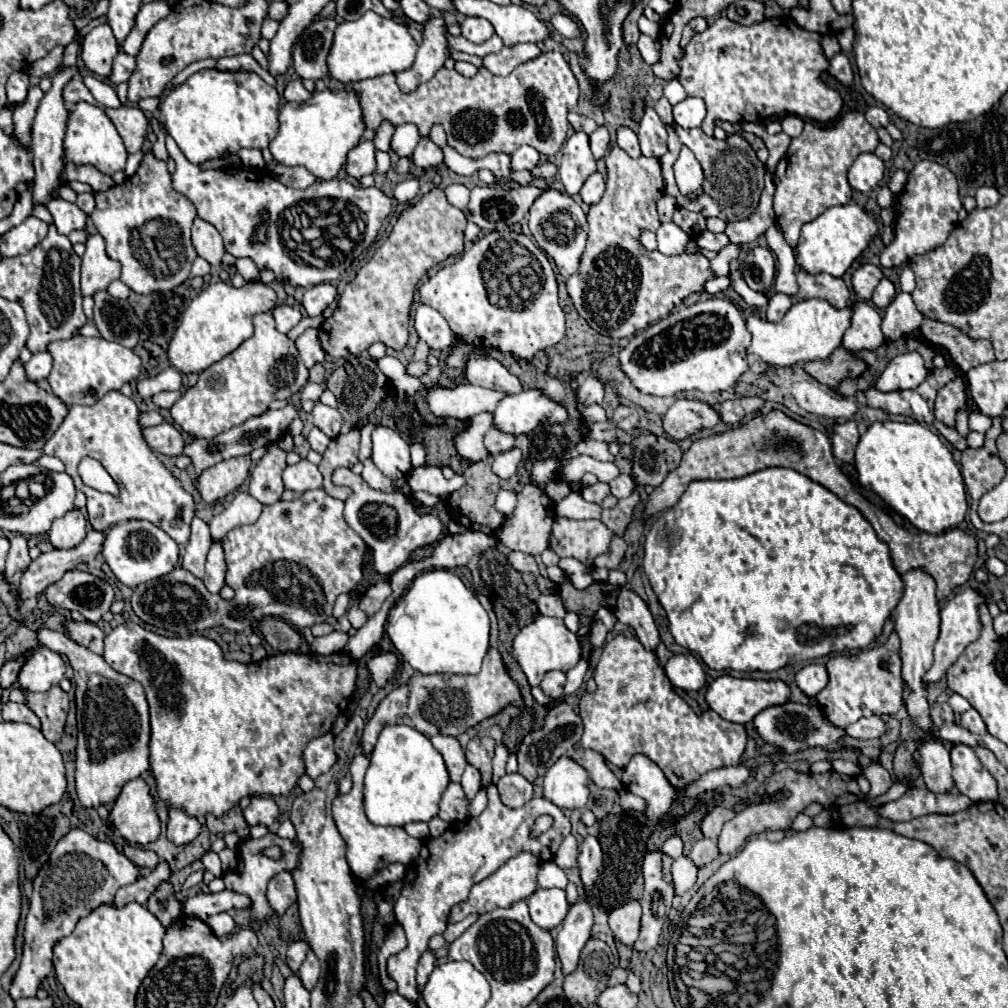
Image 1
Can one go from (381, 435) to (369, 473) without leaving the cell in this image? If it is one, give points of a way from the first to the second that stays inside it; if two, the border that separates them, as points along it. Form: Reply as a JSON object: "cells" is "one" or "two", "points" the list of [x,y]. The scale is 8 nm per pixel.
{"cells":"two","points":[[371,458],[374,461],[374,465],[386,477],[389,477],[397,484]]}

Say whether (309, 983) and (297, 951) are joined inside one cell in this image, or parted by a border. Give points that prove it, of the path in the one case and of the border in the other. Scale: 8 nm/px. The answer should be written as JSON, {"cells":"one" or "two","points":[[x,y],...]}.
{"cells":"two","points":[[298,972],[300,970],[300,967],[302,966],[302,963],[304,963],[304,961],[306,960],[307,954],[311,950]]}

